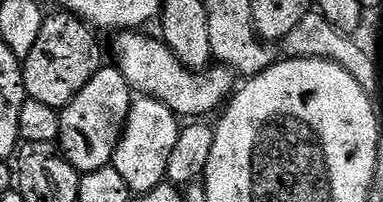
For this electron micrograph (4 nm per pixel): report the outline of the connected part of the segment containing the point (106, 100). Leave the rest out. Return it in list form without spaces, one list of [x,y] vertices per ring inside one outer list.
[[[104,64],[86,88],[82,88],[82,92],[68,103],[62,114],[63,125],[81,134],[85,142],[78,143],[72,150],[71,157],[79,171],[100,172],[105,169],[104,165],[107,167],[111,163],[114,147],[121,137],[133,101],[134,91],[119,66]]]

